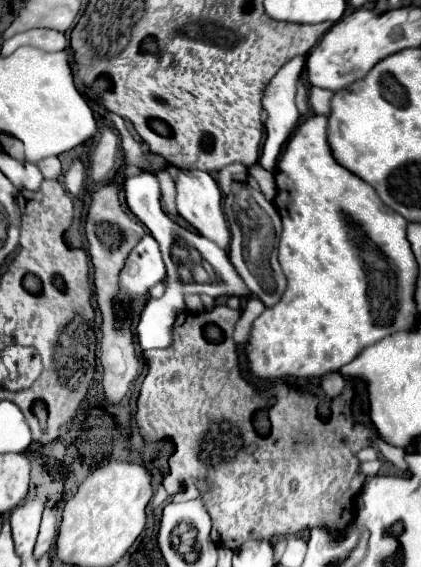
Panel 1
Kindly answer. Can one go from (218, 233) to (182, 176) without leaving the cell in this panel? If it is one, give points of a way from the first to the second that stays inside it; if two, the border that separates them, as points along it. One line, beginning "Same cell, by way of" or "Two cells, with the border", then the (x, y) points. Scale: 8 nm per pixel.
Same cell, by way of (200, 207)

